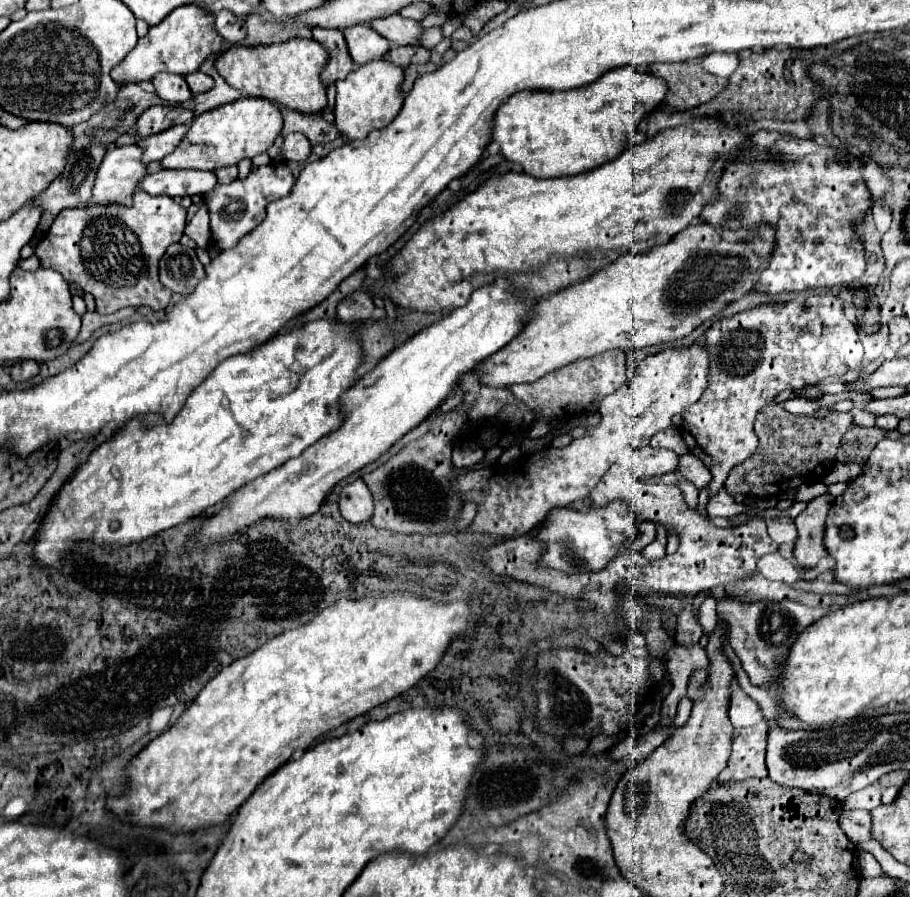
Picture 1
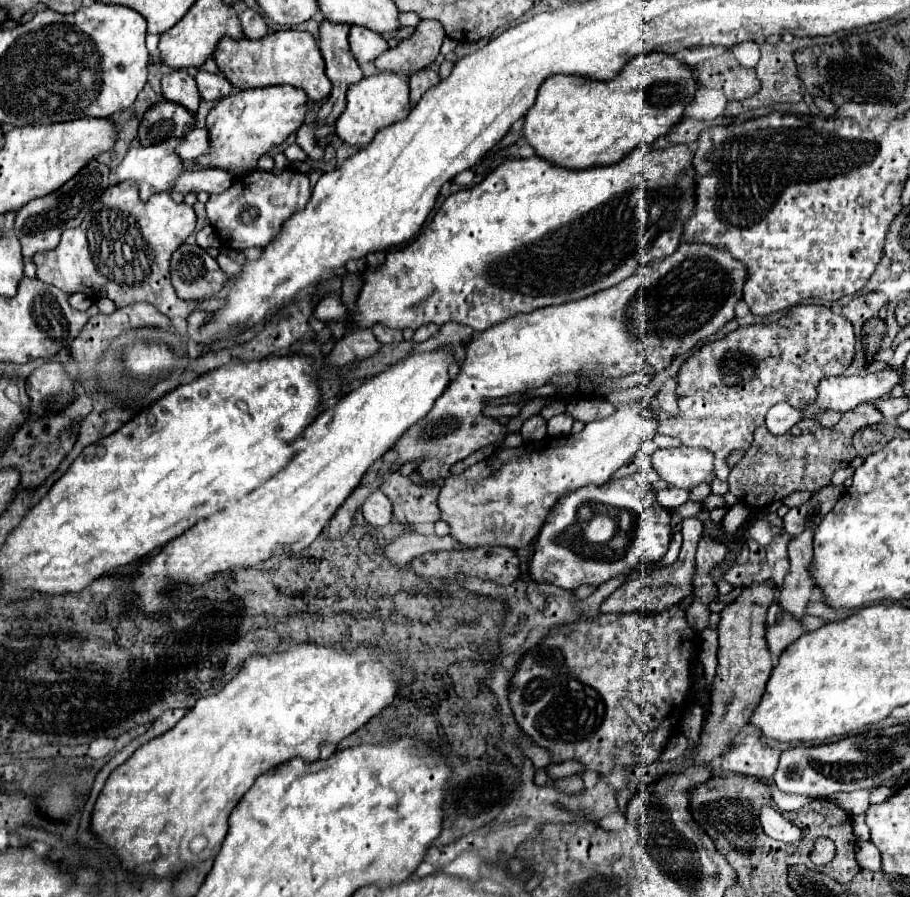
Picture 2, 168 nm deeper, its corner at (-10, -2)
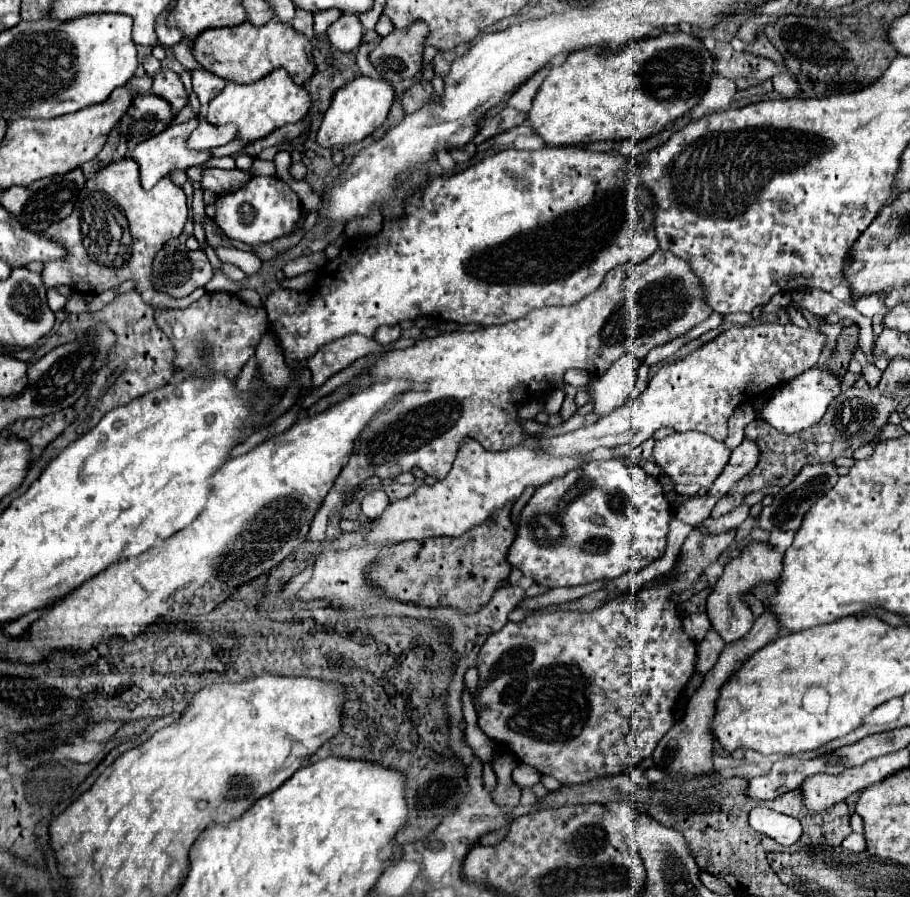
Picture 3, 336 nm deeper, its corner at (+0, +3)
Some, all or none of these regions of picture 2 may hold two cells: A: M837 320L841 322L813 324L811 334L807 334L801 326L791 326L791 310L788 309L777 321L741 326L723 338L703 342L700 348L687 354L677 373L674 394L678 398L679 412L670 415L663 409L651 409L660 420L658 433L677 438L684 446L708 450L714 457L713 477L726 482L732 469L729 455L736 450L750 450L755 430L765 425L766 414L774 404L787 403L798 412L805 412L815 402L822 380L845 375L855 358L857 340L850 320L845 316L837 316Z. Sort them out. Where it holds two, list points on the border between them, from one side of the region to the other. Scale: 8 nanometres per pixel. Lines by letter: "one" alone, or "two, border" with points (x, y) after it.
A: one

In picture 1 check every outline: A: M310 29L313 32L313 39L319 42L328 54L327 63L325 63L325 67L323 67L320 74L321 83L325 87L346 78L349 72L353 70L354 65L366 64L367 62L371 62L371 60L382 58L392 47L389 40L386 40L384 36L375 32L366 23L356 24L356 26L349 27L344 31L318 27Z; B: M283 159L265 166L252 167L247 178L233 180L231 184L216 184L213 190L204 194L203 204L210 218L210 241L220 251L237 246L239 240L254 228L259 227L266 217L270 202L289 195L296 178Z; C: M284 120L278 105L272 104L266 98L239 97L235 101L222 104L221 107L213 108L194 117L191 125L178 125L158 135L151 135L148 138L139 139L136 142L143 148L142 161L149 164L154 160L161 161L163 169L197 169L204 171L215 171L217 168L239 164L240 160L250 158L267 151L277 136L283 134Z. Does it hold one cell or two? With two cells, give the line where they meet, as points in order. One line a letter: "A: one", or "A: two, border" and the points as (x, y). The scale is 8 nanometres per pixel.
A: two, border (343, 31), (342, 34), (348, 53), (354, 64)
B: one
C: two, border (189, 126), (178, 144), (162, 160)

